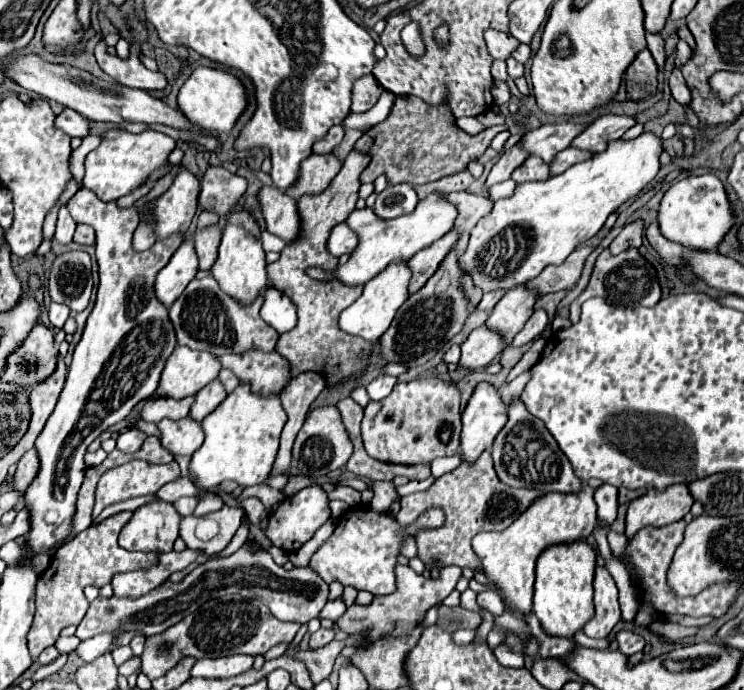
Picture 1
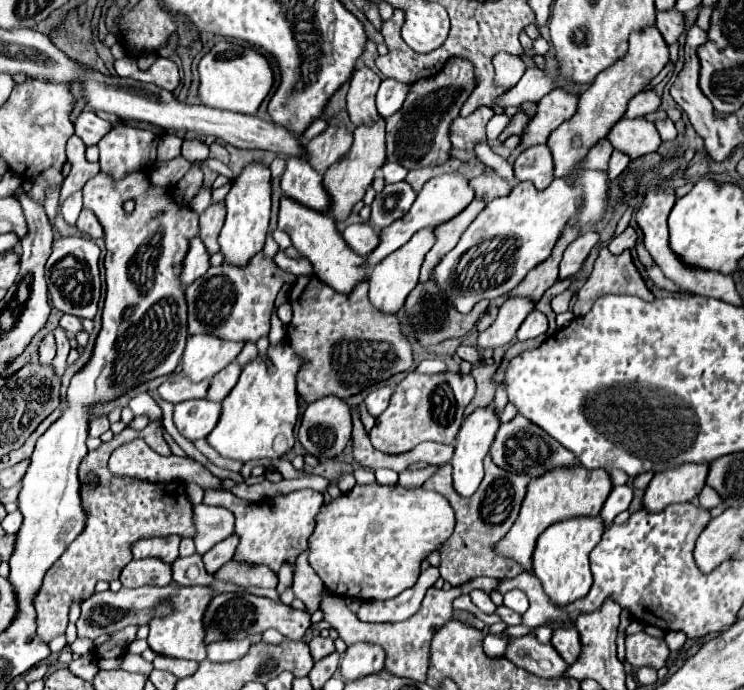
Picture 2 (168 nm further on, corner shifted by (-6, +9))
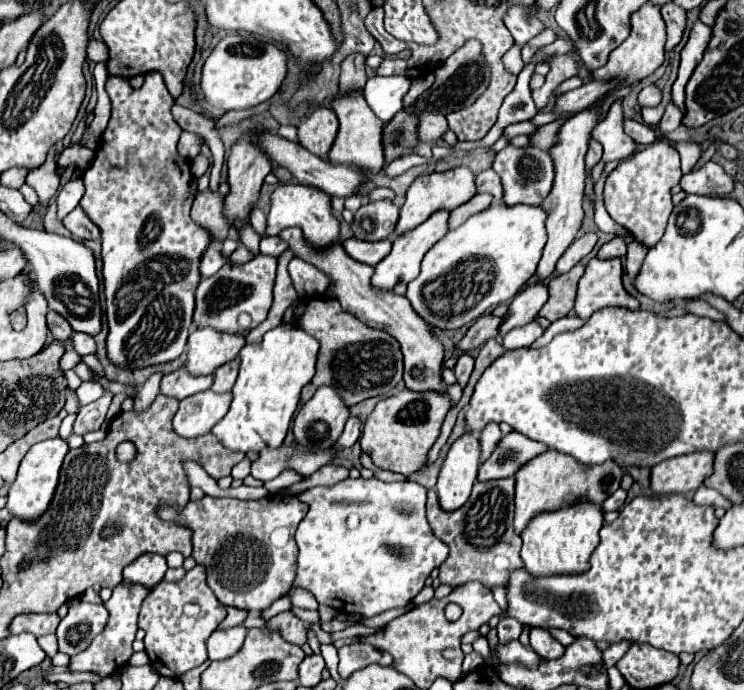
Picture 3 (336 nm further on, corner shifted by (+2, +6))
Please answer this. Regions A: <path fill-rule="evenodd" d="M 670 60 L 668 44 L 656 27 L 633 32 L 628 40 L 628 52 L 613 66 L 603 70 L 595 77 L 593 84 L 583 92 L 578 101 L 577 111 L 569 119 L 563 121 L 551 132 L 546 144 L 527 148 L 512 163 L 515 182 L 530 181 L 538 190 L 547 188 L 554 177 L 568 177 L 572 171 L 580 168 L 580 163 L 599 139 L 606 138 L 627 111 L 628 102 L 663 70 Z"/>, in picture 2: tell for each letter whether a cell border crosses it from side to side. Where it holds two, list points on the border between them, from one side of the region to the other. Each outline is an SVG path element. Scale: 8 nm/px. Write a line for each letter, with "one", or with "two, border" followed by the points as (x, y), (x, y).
A: two, border (546, 144), (552, 157), (554, 176)

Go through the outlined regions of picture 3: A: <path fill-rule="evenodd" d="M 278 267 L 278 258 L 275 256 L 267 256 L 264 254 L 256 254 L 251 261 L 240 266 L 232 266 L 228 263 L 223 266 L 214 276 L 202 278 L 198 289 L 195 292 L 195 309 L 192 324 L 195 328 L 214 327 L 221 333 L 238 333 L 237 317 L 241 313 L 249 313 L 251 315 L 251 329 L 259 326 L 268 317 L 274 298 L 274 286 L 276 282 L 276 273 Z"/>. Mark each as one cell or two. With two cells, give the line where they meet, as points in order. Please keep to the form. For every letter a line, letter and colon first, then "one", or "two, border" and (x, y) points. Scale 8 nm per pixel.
A: one

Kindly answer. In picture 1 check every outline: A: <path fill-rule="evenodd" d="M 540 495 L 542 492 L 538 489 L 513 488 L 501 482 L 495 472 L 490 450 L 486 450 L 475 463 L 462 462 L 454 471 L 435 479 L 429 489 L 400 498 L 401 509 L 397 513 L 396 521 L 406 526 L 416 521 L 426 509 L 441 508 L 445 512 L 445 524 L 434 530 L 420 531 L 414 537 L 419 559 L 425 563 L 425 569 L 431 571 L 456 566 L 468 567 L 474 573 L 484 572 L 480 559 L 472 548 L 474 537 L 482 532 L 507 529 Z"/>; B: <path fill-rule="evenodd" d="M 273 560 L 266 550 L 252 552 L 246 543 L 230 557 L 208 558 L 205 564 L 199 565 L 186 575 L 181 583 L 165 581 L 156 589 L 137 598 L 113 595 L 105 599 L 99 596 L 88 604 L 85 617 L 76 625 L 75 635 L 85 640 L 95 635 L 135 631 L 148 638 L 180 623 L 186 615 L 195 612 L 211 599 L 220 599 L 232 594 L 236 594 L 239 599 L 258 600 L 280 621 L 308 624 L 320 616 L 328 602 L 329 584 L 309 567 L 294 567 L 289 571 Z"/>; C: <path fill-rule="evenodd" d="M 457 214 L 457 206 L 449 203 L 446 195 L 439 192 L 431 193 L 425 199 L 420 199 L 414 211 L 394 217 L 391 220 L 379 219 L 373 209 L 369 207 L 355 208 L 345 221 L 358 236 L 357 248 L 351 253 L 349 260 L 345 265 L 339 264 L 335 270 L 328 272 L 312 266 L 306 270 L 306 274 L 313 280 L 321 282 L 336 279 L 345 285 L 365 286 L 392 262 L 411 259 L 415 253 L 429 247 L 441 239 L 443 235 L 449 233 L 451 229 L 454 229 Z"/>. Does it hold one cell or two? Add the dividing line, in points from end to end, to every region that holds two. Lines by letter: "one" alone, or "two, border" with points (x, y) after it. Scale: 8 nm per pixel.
A: one
B: one
C: one

